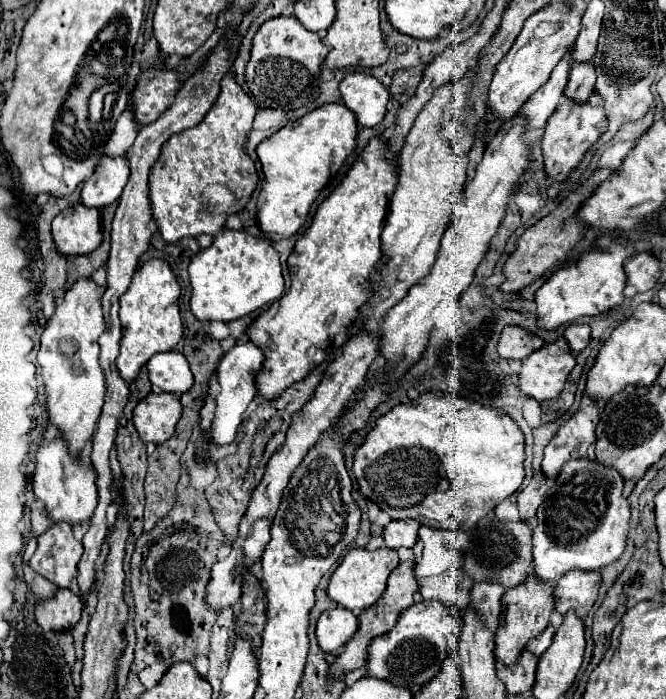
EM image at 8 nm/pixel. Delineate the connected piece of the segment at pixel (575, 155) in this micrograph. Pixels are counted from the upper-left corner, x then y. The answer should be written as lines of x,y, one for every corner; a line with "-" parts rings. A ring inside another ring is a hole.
562,101
556,111
550,115
546,127
544,127
544,139
542,139
542,153
544,153
544,167
546,173
554,181
562,181
570,175
570,171
584,159
586,151
600,139
600,135
608,129
608,117
602,107
586,105
574,105
574,101

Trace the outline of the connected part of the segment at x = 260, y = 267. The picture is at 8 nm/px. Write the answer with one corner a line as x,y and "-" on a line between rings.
224,229
220,231
212,245
198,251
188,267
192,297
190,309
200,321
232,321
240,319
270,301
282,297
284,277
278,261
278,251
266,239
248,235
246,231

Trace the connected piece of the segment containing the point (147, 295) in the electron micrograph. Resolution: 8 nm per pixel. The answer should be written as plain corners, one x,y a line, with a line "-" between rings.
150,259
134,273
128,291
120,297
122,339
120,339
120,355
116,359
116,367
126,383
138,379
142,365
148,363
152,355
160,351
172,351
182,339
184,329
178,309
178,297
180,297
180,285
166,261

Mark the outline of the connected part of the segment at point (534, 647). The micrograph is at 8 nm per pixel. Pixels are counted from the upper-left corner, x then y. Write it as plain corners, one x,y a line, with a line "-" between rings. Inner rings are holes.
548,625
542,635
538,635
536,639
532,639
532,641
526,645
526,649
528,649
530,653
534,653
534,655
540,657
540,655
550,647
554,633
556,633
556,627
554,627
554,625

